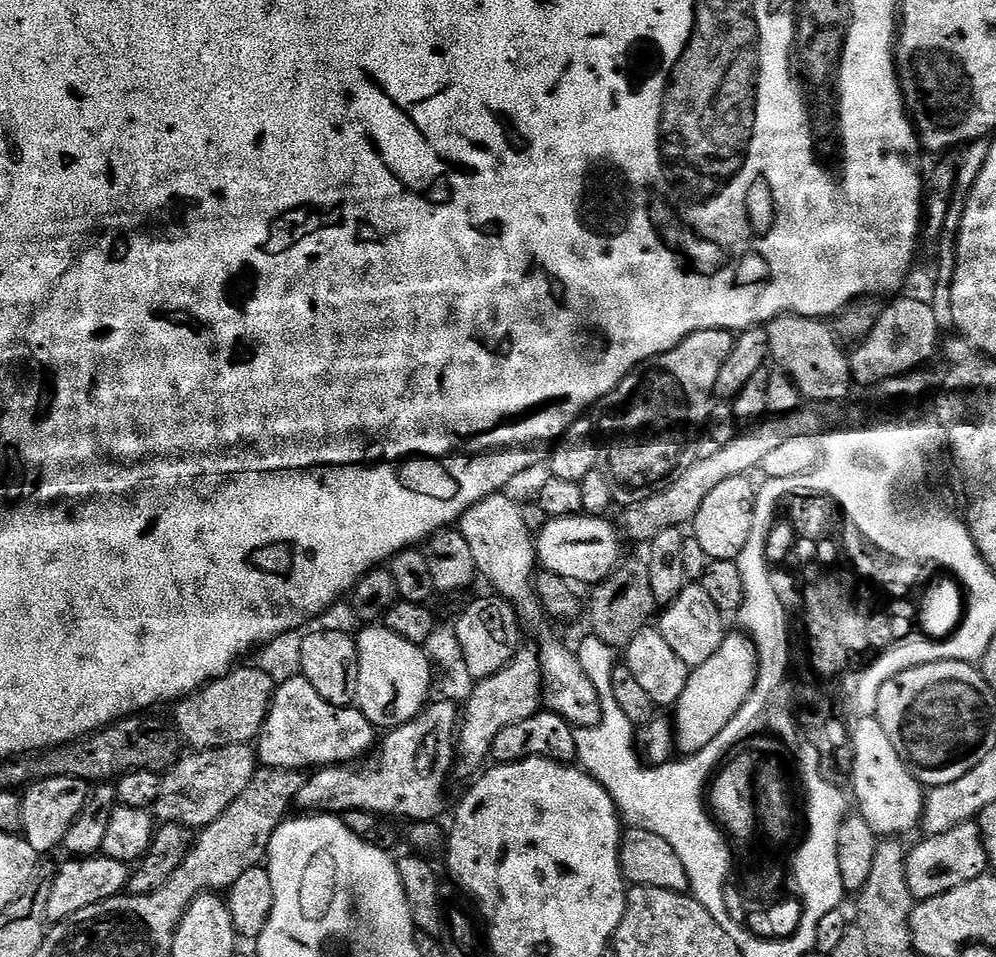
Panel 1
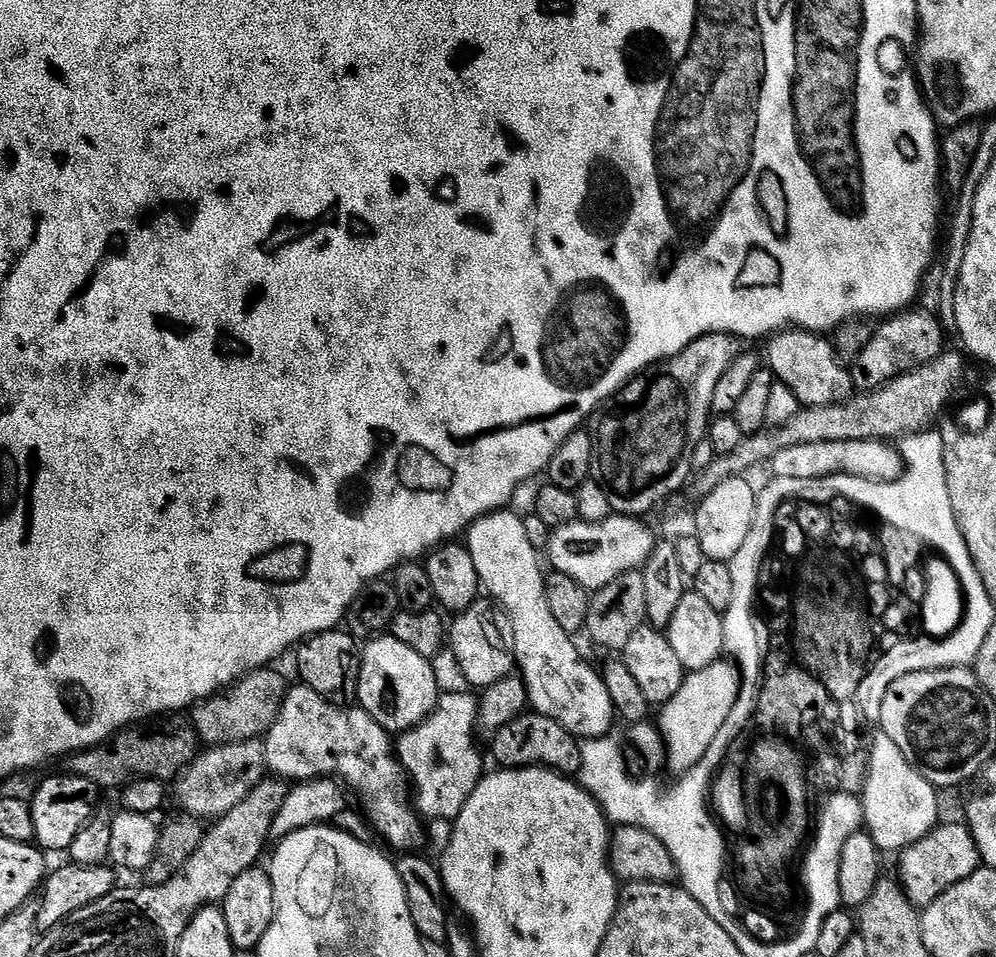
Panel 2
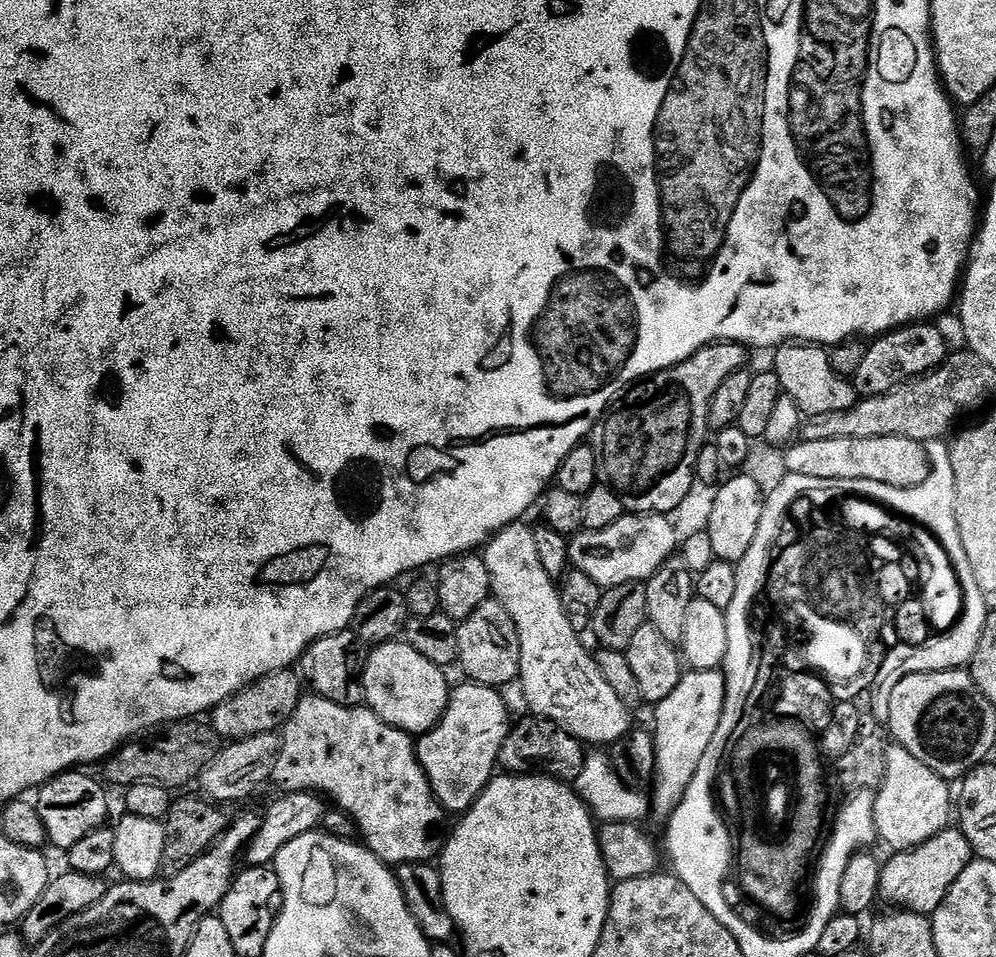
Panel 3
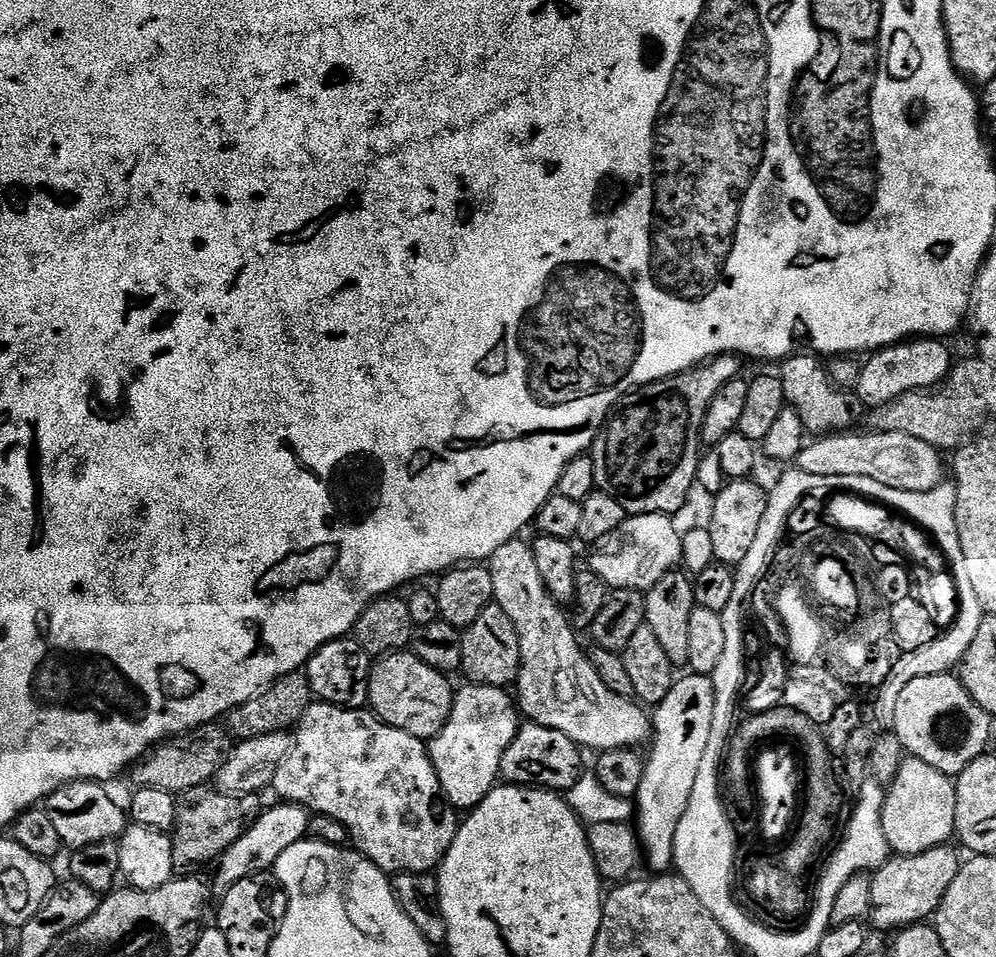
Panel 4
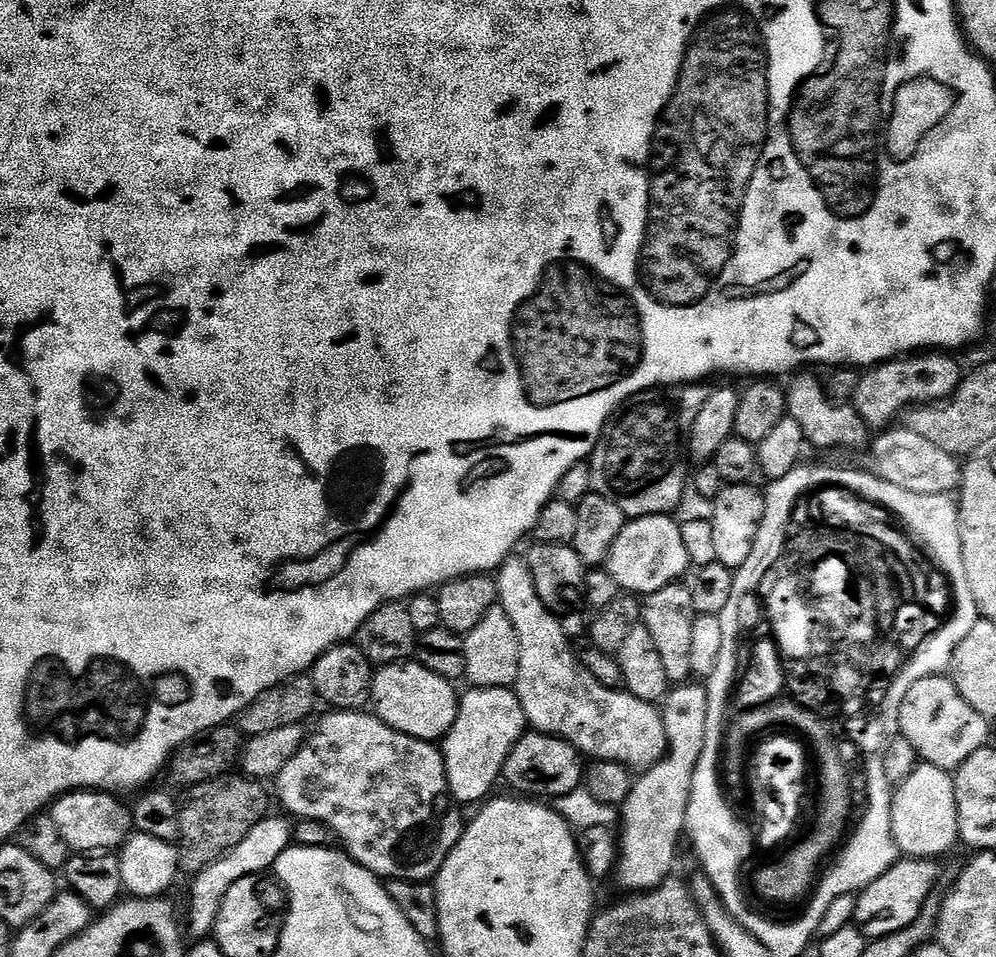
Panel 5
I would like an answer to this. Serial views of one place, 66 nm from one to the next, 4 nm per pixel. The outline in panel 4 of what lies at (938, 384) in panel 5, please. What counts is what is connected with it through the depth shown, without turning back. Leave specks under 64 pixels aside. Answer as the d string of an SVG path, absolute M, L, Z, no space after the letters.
M909 338L871 353L860 365L858 386L854 389L865 409L881 408L902 394L919 388L935 388L944 381L954 363L954 355L944 344L947 343L940 338Z

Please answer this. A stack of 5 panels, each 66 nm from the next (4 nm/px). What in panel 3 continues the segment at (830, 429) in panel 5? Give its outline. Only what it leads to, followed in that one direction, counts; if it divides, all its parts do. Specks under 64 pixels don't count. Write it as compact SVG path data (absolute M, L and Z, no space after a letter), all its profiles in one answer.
M785 342L775 349L774 356L774 371L781 393L790 397L805 417L815 418L820 414L850 410L856 404L856 387L849 377L840 376L834 366L830 366L828 352L823 347L803 342Z

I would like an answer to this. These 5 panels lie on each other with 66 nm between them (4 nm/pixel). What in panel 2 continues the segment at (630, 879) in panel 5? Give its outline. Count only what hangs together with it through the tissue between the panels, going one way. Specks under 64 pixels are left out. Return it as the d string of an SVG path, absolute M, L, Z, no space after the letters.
M728 658L716 660L706 666L706 670L685 675L678 694L674 694L674 698L670 698L670 702L659 709L658 727L664 741L666 768L669 773L686 773L698 766L698 762L702 762L706 750L710 750L710 742L718 738L718 730L722 730L727 715L733 709L741 683L742 673L739 667Z

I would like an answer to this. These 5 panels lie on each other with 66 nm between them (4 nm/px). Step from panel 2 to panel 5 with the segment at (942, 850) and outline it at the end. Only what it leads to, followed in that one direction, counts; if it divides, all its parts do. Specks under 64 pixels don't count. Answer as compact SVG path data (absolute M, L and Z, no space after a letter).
M900 858L892 865L882 878L874 878L856 896L854 923L860 933L869 940L881 940L890 934L898 934L898 930L906 930L920 917L932 891L936 888L936 879L940 876L940 868L935 859L918 860L915 858Z

